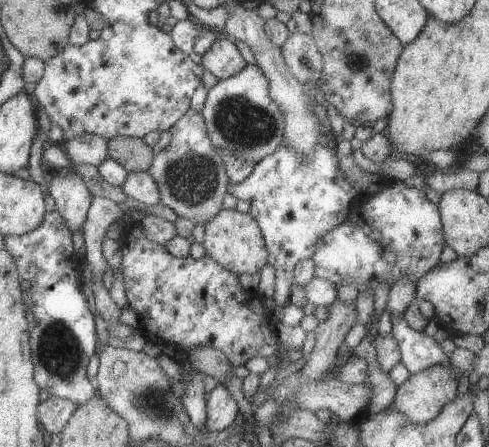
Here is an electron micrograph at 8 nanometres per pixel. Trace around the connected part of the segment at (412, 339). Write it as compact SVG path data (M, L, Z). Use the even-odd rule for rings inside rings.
M392 315L390 320L392 336L396 339L401 352L400 361L410 374L432 365L444 365L453 372L457 380L461 374L468 375L452 369L449 366L447 354L440 345L424 333L410 328L403 315Z

